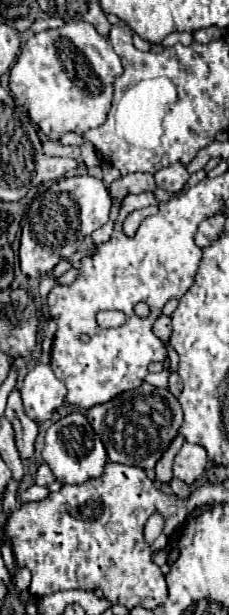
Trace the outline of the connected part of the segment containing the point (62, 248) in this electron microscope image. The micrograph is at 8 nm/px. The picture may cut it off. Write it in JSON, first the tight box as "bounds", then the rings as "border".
{"bounds":[19,175,111,279],"border":[[[79,175],[61,179],[51,185],[49,191],[37,195],[29,205],[19,247],[21,271],[27,277],[35,279],[47,275],[61,259],[73,255],[87,235],[91,235],[109,219],[109,209],[111,195],[101,179],[95,179],[91,175]]]}

